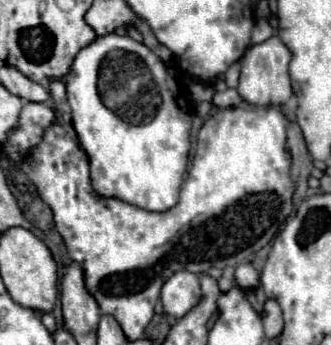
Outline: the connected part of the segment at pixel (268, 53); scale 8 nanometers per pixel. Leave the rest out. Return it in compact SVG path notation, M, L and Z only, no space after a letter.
M271 37L265 43L251 45L241 59L239 95L251 105L283 105L291 97L291 79L287 65L291 61L291 51L281 43L279 37Z

